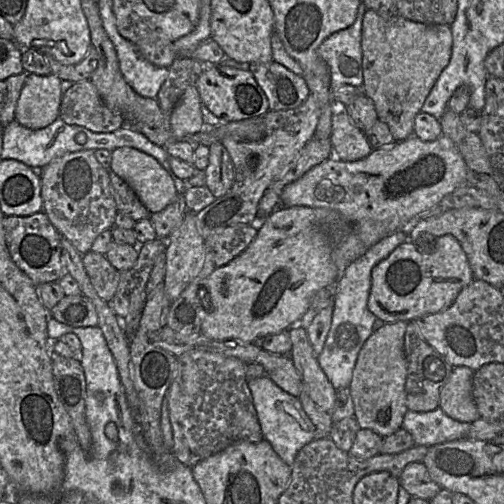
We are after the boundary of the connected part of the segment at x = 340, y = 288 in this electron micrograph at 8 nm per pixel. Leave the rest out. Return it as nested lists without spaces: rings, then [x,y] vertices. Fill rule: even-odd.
[[[396,231],[380,240],[364,255],[352,262],[338,278],[334,286],[331,325],[323,350],[317,356],[317,361],[335,390],[349,388],[359,351],[373,333],[373,325],[377,317],[367,307],[372,269],[380,261],[387,258],[396,247],[407,241],[408,238],[409,235],[406,233]]]

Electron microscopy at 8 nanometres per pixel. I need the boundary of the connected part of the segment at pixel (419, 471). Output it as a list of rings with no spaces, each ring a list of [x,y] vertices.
[[[413,462],[405,466],[398,478],[400,486],[411,497],[430,500],[441,490],[441,487],[432,480],[423,462]]]

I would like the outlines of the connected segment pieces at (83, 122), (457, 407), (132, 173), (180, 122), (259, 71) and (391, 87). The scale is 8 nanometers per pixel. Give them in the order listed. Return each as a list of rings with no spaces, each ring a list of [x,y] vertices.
[[[89,80],[75,82],[62,95],[59,117],[69,125],[78,125],[92,132],[108,133],[121,128],[123,116],[110,110]]]
[[[454,367],[441,388],[439,407],[456,421],[472,423],[480,418],[472,395],[473,374],[469,367]]]
[[[131,147],[111,151],[109,172],[125,181],[150,213],[163,210],[177,199],[174,182],[152,156]]]
[[[187,87],[169,114],[169,124],[175,138],[189,137],[203,128],[201,105],[196,87]]]
[[[278,62],[250,64],[248,70],[266,100],[268,112],[297,108],[310,94],[304,78]]]
[[[366,9],[362,19],[362,92],[369,97],[378,119],[386,123],[396,142],[413,135],[414,118],[449,63],[452,32],[449,25],[423,24],[399,16],[382,16]]]

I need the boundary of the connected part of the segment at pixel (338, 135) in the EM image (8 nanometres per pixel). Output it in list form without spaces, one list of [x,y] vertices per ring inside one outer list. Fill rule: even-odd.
[[[346,111],[333,114],[329,140],[332,155],[342,161],[361,160],[373,150],[365,133],[353,123]]]

